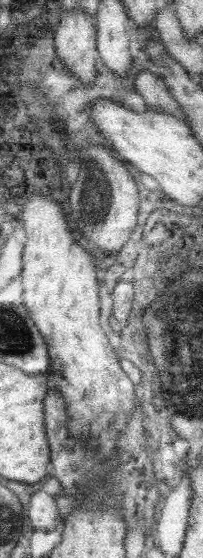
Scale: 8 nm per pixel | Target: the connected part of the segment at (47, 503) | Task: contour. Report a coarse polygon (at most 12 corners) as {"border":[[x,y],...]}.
{"border":[[35,492],[27,502],[32,531],[51,531],[60,518],[55,496]]}

